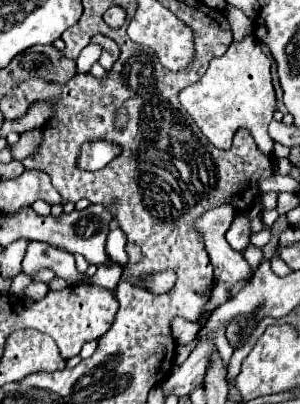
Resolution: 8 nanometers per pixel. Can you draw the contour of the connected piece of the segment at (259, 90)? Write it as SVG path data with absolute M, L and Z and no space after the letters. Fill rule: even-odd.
M250 33L242 41L232 43L222 57L212 59L208 71L204 73L204 77L198 83L180 91L182 107L192 115L192 119L196 121L196 125L202 129L202 133L208 137L208 141L212 145L216 145L218 149L230 149L234 133L238 129L248 129L252 133L256 145L260 149L264 149L264 153L272 153L274 141L268 135L268 125L272 123L272 115L276 111L276 91L274 91L274 85L272 85L270 67L272 67L272 61L270 61L264 45Z

